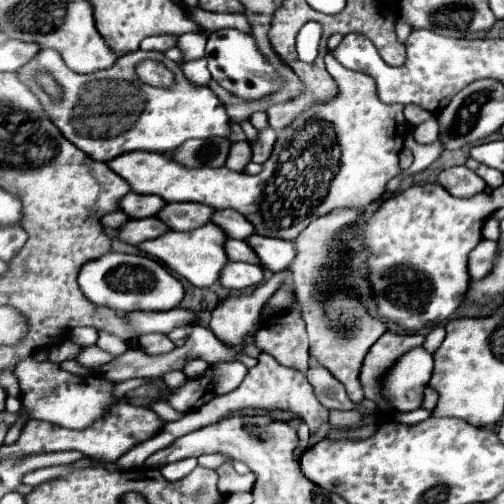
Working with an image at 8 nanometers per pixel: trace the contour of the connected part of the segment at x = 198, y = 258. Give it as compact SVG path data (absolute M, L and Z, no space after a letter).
M207 224L197 228L195 232L167 232L167 236L159 236L159 240L147 240L147 244L139 244L139 250L147 252L151 258L163 262L167 268L177 272L179 276L187 278L197 288L209 288L221 276L221 270L227 266L229 258L225 254L227 234L215 226Z

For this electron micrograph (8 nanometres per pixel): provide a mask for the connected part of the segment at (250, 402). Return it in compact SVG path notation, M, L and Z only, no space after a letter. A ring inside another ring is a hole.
M259 354L259 364L247 372L247 376L245 376L245 380L241 382L239 388L235 388L235 390L229 392L229 394L215 396L211 402L203 404L203 406L201 406L199 410L195 410L195 412L185 414L181 420L165 422L155 436L151 436L149 440L143 440L143 444L135 444L135 448L127 450L127 452L115 462L115 466L117 466L119 470L141 468L141 466L145 464L145 460L147 460L153 452L169 446L175 438L179 438L179 436L183 436L183 434L187 434L187 432L191 432L191 430L195 430L195 428L201 428L201 426L219 422L221 418L229 416L231 412L237 412L237 410L243 410L243 408L261 408L261 410L267 410L267 412L271 412L271 410L293 412L293 414L297 414L297 416L309 426L309 432L311 432L311 434L315 434L315 432L319 430L319 426L323 426L323 424L329 422L329 410L315 398L313 386L307 382L307 378L305 378L303 372L291 370L291 368L287 368L287 366L281 366L275 358L271 358L271 356L267 356L267 354Z

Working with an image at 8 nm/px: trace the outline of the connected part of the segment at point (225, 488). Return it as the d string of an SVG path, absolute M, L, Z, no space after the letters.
M227 460L223 466L217 468L219 474L219 490L223 494L233 494L233 492L251 492L255 486L255 480L243 480L243 476L239 476L233 470L231 460Z

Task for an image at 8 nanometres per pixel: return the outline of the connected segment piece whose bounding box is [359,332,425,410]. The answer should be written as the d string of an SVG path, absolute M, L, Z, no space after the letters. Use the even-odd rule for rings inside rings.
M385 332L367 352L361 372L359 372L359 380L365 392L367 400L377 402L377 406L391 410L389 404L383 402L381 394L379 394L379 378L383 376L383 372L399 358L403 356L407 350L421 346L425 342L423 334L395 334L395 332Z

